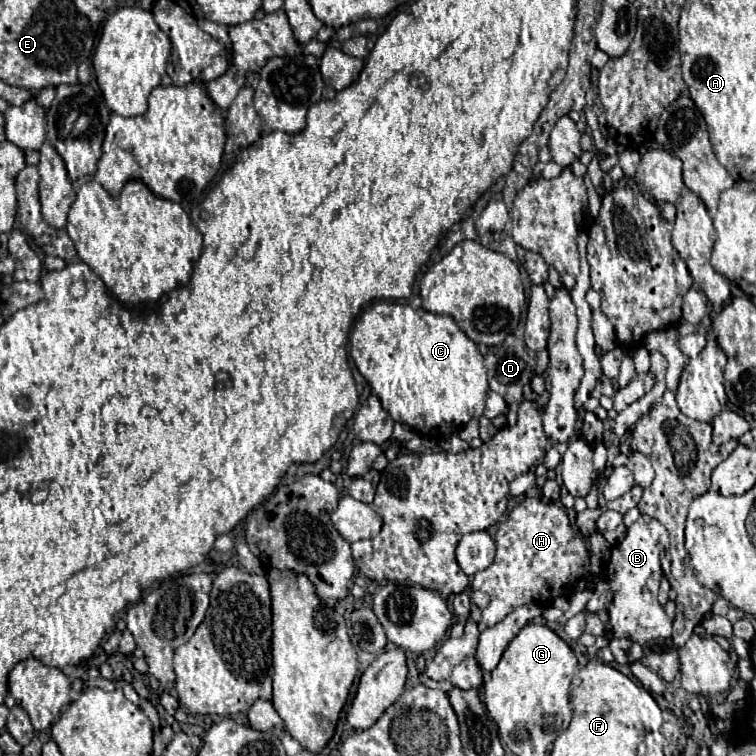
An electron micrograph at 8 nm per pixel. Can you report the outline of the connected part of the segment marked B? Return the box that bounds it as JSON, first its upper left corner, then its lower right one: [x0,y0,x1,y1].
[604,515,672,645]

